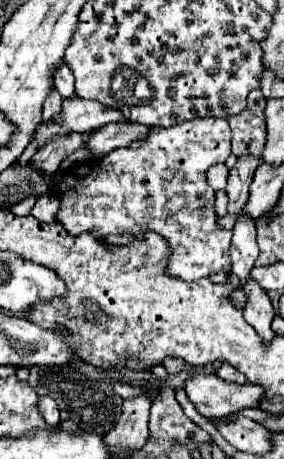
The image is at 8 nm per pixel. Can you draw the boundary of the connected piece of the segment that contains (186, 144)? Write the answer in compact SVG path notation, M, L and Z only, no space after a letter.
M204 117L204 119L192 119L192 121L184 121L180 125L174 125L170 129L160 129L160 127L150 127L148 129L148 137L144 141L136 141L136 145L128 145L124 149L114 149L112 153L108 153L106 157L100 159L92 159L88 163L82 163L74 169L74 173L66 173L64 181L58 183L58 197L60 197L60 211L58 211L58 221L66 227L66 231L70 235L80 235L84 231L94 233L98 239L104 239L110 233L132 233L134 237L142 237L144 231L156 231L160 233L172 247L172 257L168 261L168 275L180 277L184 281L198 281L202 277L210 277L212 273L230 273L230 241L232 241L232 231L224 231L218 227L216 223L216 211L214 211L214 189L208 185L206 181L206 171L216 165L216 163L224 163L230 157L230 139L232 139L232 131L226 119L216 119L216 117Z

